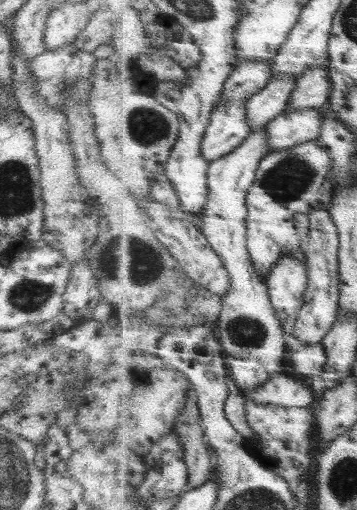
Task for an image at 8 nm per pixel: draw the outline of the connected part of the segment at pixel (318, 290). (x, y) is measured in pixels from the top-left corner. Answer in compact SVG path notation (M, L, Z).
M314 209L310 214L311 231L309 232L309 247L306 248L309 266L309 287L307 303L300 310L296 322L295 335L304 345L321 344L324 338L332 332L338 323L341 309L340 257L341 236L336 221L328 209Z

